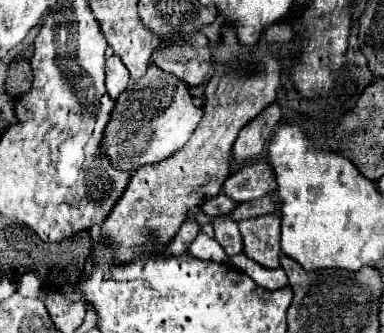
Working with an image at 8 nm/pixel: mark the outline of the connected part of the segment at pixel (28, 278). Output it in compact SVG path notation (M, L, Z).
M27 273L21 277L19 281L19 287L17 287L17 293L19 295L27 295L27 297L37 297L41 291L41 281L37 275L33 273Z

